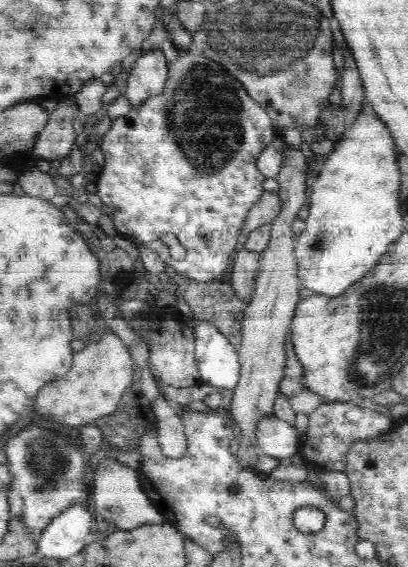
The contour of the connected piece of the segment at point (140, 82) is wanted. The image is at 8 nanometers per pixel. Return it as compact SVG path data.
M161 48L143 51L143 54L134 62L130 70L126 83L127 88L122 91L126 98L128 98L130 106L132 108L137 108L137 106L141 106L147 98L161 94L168 80L168 72L168 62Z

